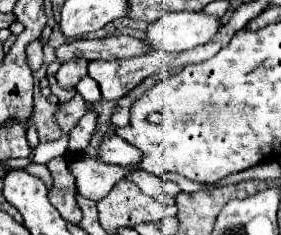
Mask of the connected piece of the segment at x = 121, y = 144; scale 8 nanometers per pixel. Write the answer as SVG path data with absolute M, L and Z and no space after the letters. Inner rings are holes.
M109 134L101 148L99 148L99 160L107 162L107 164L131 164L135 166L137 162L141 162L141 154L133 148L133 144L129 144L127 140L121 140L121 136L117 134Z

